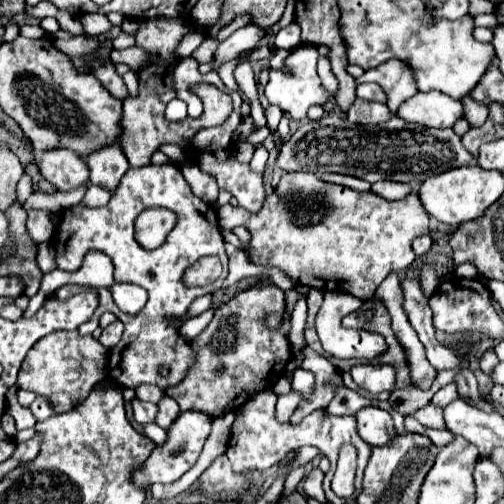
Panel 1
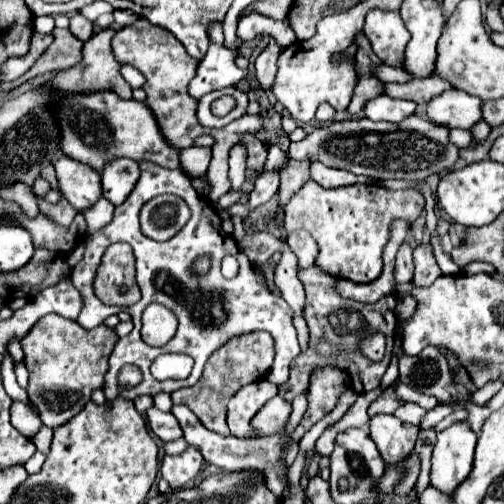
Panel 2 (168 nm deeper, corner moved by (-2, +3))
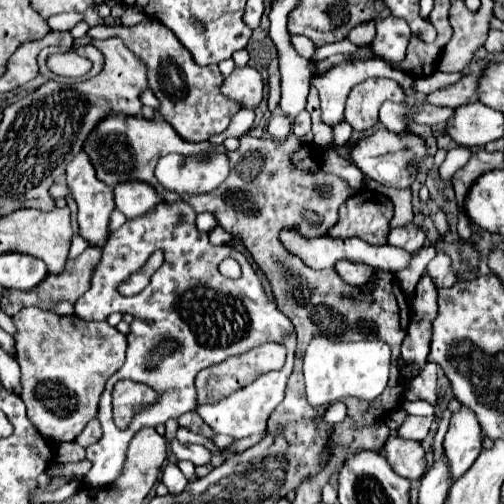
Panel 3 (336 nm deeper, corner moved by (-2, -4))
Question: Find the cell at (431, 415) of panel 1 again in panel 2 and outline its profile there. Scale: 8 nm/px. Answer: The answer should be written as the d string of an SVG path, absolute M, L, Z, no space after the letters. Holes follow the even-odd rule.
M402 404L396 408L394 416L400 418L402 422L408 422L408 424L418 424L418 420L422 418L422 412L426 412L422 406L418 404Z

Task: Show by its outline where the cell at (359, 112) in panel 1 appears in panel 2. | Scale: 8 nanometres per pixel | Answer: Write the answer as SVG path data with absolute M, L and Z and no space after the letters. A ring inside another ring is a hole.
M378 96L372 98L364 106L364 114L370 120L384 120L384 122L402 122L404 118L412 116L416 110L416 104L410 100L396 100L390 96Z

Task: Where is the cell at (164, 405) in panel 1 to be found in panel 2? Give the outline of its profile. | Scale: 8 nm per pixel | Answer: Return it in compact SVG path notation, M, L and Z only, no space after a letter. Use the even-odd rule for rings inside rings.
M298 396L296 406L292 408L292 414L288 418L288 424L284 426L284 434L282 436L272 434L272 436L256 436L256 438L246 438L246 440L240 440L236 436L220 436L220 434L216 434L212 430L206 430L200 424L200 420L194 416L194 412L190 408L186 408L186 406L174 406L172 414L182 424L186 442L196 446L202 452L206 462L216 464L216 466L220 466L226 472L234 472L234 470L260 470L266 476L266 482L268 482L268 488L272 490L272 494L278 500L282 500L282 494L284 494L284 488L286 488L286 466L284 466L286 448L288 448L288 442L290 442L290 434L300 424L300 420L302 420L302 416L306 412L306 406L308 406L306 396Z

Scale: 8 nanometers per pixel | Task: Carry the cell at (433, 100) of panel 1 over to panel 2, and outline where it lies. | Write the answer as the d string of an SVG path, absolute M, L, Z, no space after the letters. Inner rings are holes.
M450 90L442 96L436 96L428 104L426 114L438 126L470 130L482 120L482 100L460 90Z

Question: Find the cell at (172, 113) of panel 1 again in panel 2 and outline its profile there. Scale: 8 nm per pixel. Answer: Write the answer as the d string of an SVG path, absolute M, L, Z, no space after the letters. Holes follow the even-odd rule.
M215 22L208 26L210 36L210 52L198 66L196 78L190 82L190 96L200 98L212 90L220 90L224 86L232 86L238 80L246 78L246 70L236 66L236 54L223 46L223 23Z

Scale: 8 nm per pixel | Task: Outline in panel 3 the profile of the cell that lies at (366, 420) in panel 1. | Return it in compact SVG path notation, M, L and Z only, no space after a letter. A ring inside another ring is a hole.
M390 435L382 447L384 459L390 463L392 471L410 481L420 479L426 469L424 449L418 441L402 439L398 435Z

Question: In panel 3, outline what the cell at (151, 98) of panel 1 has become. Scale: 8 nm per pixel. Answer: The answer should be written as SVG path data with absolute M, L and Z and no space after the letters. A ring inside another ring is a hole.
M146 17L134 27L106 27L106 25L96 25L90 27L88 35L92 39L108 39L112 35L120 37L126 47L146 63L146 75L148 75L148 85L154 91L156 99L160 101L160 107L156 109L156 115L164 121L168 121L174 131L190 141L206 141L212 135L218 135L228 129L230 119L234 113L238 113L242 107L234 103L232 99L226 99L218 87L222 87L222 75L218 67L198 67L192 59L192 55L182 47L182 43L174 37L168 27L158 23L154 17Z

